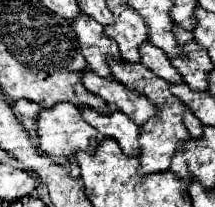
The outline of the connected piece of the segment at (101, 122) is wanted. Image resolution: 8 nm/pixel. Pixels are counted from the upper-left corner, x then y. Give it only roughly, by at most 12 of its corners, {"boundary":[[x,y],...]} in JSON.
{"boundary":[[80,108],[84,120],[114,138],[126,156],[140,156],[140,128],[120,110],[102,116]]}

